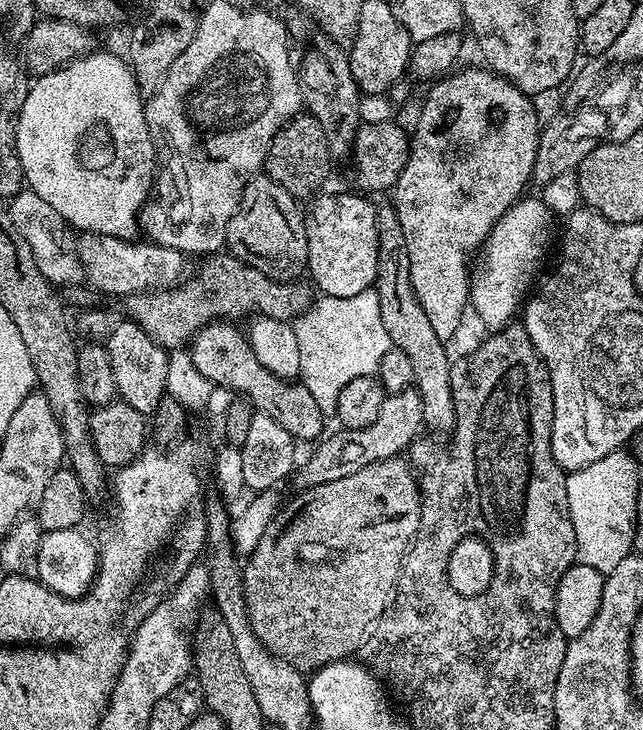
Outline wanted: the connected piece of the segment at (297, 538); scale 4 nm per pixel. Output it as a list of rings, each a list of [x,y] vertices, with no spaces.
[[[392,456],[389,460],[379,460],[370,466],[362,466],[362,470],[354,470],[354,474],[346,474],[346,478],[338,478],[338,482],[326,482],[322,486],[305,488],[295,493],[297,496],[288,505],[277,511],[275,518],[266,526],[266,534],[258,538],[258,546],[247,553],[242,564],[242,579],[244,582],[244,601],[250,618],[250,626],[254,634],[258,634],[260,641],[265,644],[278,658],[290,662],[305,674],[311,674],[317,668],[325,668],[339,660],[355,657],[363,649],[369,632],[383,616],[392,602],[396,590],[396,579],[400,576],[400,567],[408,549],[416,539],[416,531],[420,529],[420,489],[418,476],[410,465],[400,456]]]

